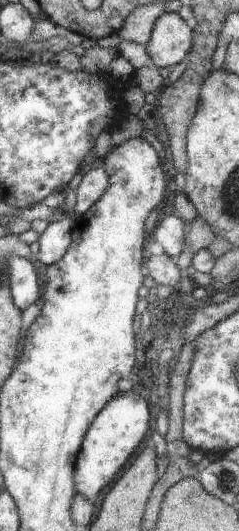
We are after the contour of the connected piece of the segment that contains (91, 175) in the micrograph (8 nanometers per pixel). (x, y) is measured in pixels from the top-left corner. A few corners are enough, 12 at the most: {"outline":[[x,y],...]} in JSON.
{"outline":[[105,169],[86,172],[77,187],[72,213],[87,212],[108,184]]}

